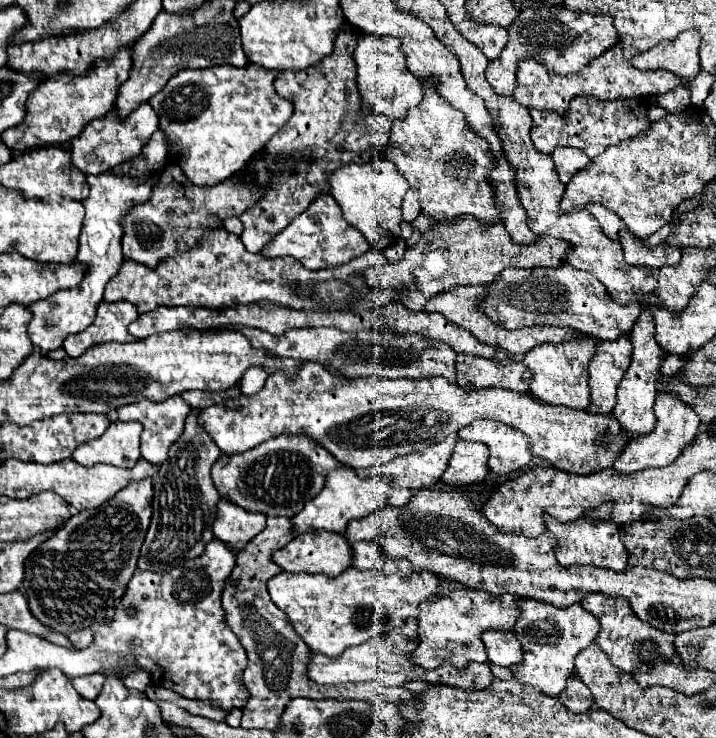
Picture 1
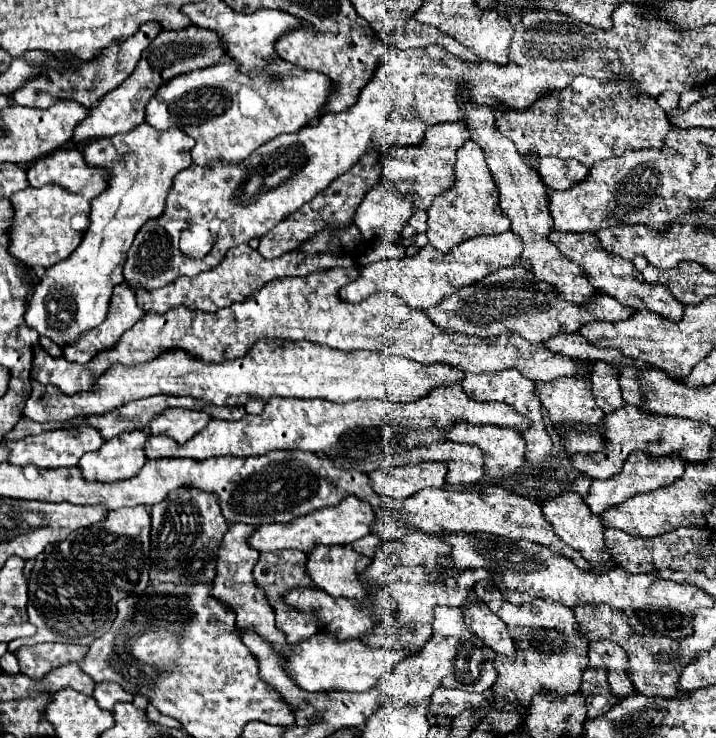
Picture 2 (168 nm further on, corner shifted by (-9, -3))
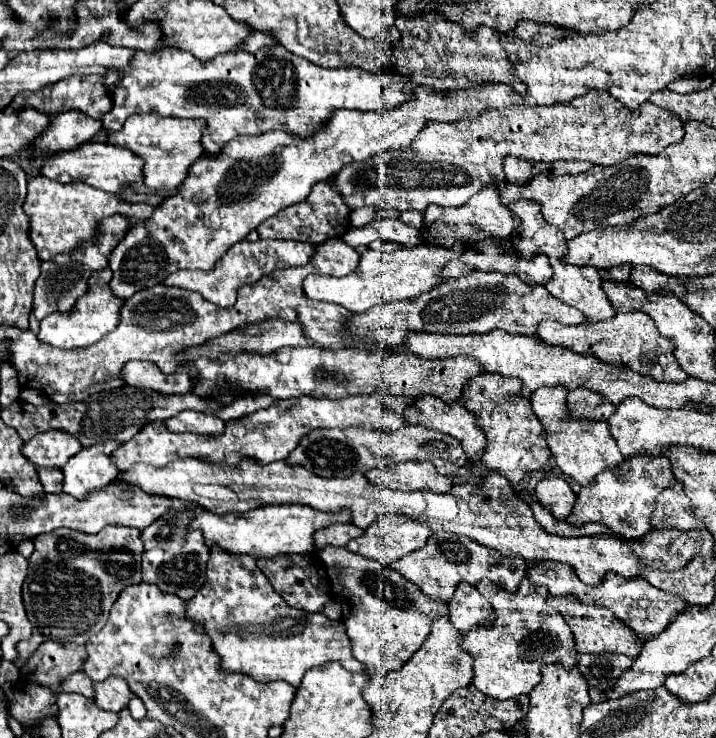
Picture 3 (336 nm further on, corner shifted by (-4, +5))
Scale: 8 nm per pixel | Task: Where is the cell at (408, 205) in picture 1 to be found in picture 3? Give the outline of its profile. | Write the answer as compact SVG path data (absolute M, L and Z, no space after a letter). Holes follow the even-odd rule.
M404 211L404 213L400 215L400 221L404 221L406 225L412 225L412 227L416 227L416 229L422 227L422 219L424 219L424 215L422 215L420 211Z

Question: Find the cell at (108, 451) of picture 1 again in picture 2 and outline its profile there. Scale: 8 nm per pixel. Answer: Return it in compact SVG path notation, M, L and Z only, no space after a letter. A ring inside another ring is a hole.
M131 431L121 435L119 439L105 441L101 449L91 451L79 459L79 469L85 481L113 483L131 479L145 465L143 443L147 441L147 433Z

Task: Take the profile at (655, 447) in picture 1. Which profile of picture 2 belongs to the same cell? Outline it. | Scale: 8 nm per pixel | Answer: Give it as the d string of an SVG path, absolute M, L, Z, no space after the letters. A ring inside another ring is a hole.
M631 453L631 459L627 459L621 473L613 475L611 479L605 479L605 481L593 479L585 503L587 503L587 507L591 509L593 515L601 515L603 511L607 511L611 507L617 507L619 503L627 501L629 497L635 497L639 493L647 493L647 491L671 485L673 481L677 481L683 475L683 471L685 471L683 459L647 459L647 455Z

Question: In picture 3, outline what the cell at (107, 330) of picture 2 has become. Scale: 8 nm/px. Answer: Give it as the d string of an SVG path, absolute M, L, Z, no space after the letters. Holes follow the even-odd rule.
M110 269L94 273L90 277L88 293L78 299L78 303L74 305L74 311L70 311L70 315L48 315L48 319L40 321L38 339L42 343L48 343L58 349L78 349L78 347L90 347L90 345L98 343L98 339L102 339L104 335L114 331L114 327L118 327L120 309L122 309L124 299L118 299L116 295L112 295L110 279L112 279Z

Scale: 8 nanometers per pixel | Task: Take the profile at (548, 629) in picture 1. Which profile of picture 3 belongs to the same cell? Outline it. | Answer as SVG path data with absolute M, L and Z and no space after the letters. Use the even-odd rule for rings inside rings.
M522 579L520 587L516 593L508 593L502 591L502 587L498 587L496 583L488 581L488 583L478 583L476 589L480 591L480 595L484 595L494 611L496 611L496 623L492 629L478 629L478 631L470 631L464 637L462 649L468 651L474 657L474 687L480 689L484 695L490 695L494 699L512 699L518 695L528 695L536 683L540 683L540 669L552 663L562 663L562 667L566 669L574 669L576 667L576 657L578 653L574 651L574 641L572 641L572 631L568 627L568 623L564 621L564 617L560 613L552 613L550 615L550 605L546 603L548 599L548 589L540 587L540 585L532 585L528 579Z

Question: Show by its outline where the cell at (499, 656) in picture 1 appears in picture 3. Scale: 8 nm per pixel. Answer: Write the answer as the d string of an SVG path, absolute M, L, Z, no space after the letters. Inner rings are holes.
M460 583L448 601L450 621L460 633L472 631L474 627L490 627L494 623L494 609L490 601L482 597L474 585Z

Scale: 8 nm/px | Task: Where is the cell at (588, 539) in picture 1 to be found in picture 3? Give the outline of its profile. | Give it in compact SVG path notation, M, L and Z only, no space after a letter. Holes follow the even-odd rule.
M552 477L552 479L542 479L536 485L536 499L554 515L554 519L566 521L566 515L570 515L576 495L564 479Z

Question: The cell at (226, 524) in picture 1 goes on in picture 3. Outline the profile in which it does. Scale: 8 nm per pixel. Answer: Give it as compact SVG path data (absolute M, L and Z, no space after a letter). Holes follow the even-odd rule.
M210 551L206 573L206 581L198 589L198 595L190 599L186 613L206 627L214 651L222 657L224 671L240 671L262 683L286 681L296 689L310 667L330 661L338 661L352 673L366 671L350 651L344 621L332 621L322 613L304 613L288 607L250 555Z

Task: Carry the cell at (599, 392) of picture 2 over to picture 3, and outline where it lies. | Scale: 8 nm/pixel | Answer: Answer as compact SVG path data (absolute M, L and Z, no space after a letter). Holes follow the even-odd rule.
M578 387L568 393L568 409L574 417L588 417L596 421L608 421L608 417L616 411L604 395L586 391L586 387Z

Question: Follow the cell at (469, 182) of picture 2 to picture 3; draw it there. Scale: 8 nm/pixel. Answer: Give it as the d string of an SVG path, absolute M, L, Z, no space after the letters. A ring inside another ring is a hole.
M488 183L474 195L464 207L434 207L430 205L428 211L424 211L424 225L422 225L422 239L430 245L440 245L440 247L452 247L456 241L482 241L486 237L500 237L506 239L516 227L520 219L500 201L498 195L498 185Z

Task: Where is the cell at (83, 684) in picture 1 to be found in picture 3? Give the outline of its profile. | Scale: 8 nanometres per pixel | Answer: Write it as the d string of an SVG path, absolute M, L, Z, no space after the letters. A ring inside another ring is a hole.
M108 677L106 681L94 683L94 701L104 711L118 713L128 705L132 691L122 677Z

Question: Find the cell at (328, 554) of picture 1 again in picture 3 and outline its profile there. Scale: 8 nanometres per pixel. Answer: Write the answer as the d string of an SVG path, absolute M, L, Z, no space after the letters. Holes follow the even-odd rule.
M322 547L318 551L318 559L326 567L332 597L342 607L352 655L360 663L368 665L370 675L386 675L388 671L400 669L428 637L434 617L448 615L446 601L428 599L398 571L380 565L376 559L362 557L342 547Z

